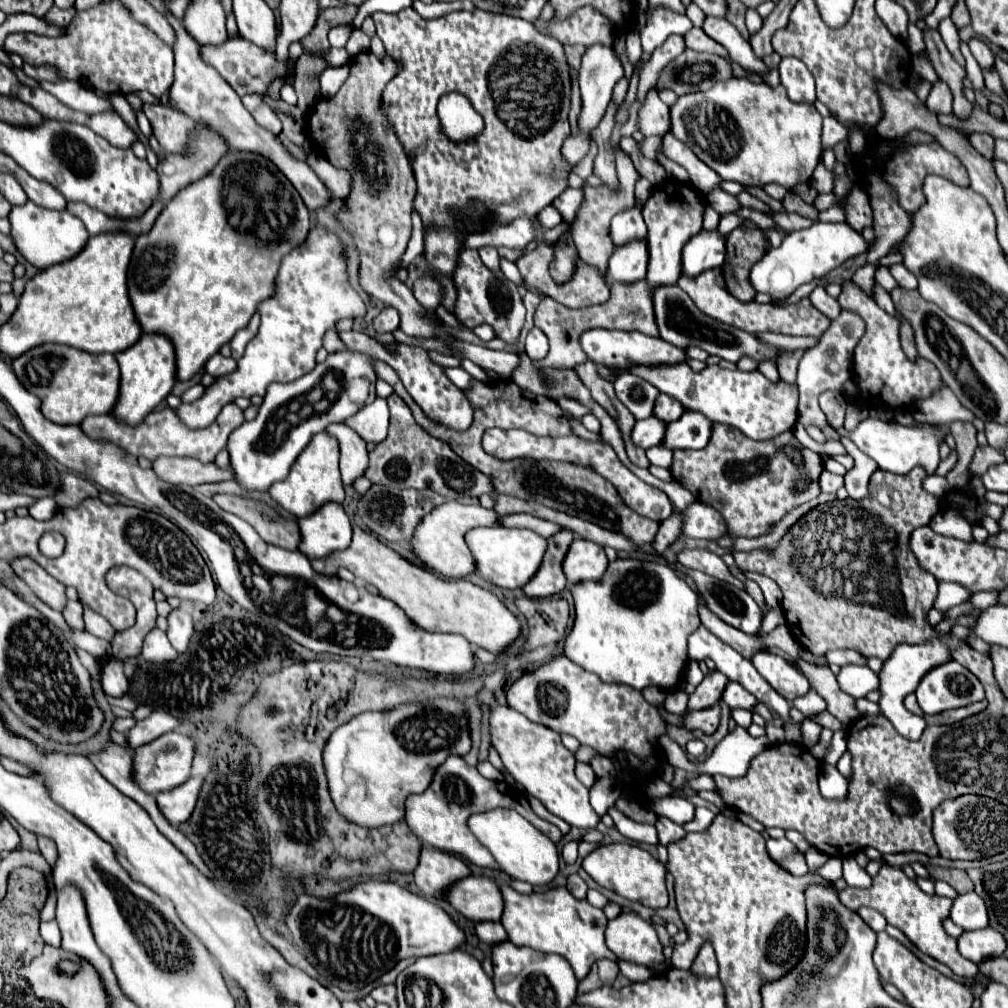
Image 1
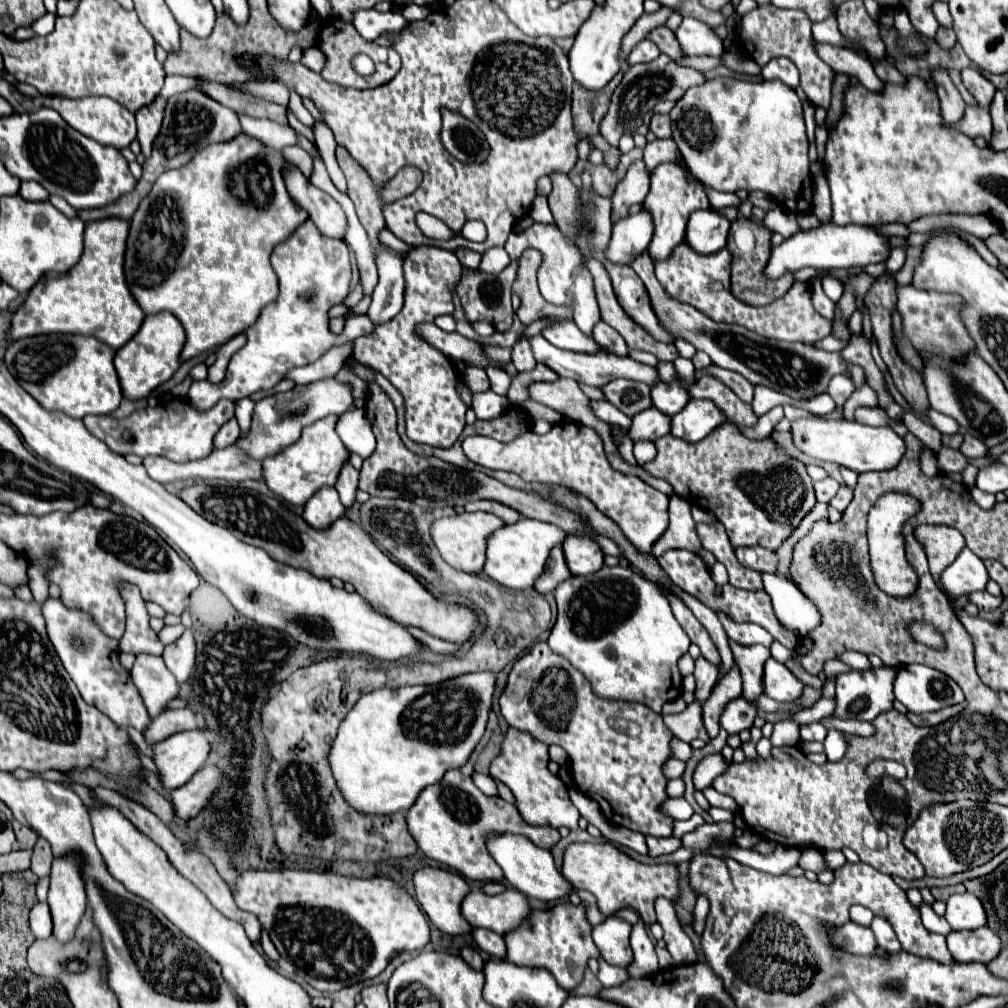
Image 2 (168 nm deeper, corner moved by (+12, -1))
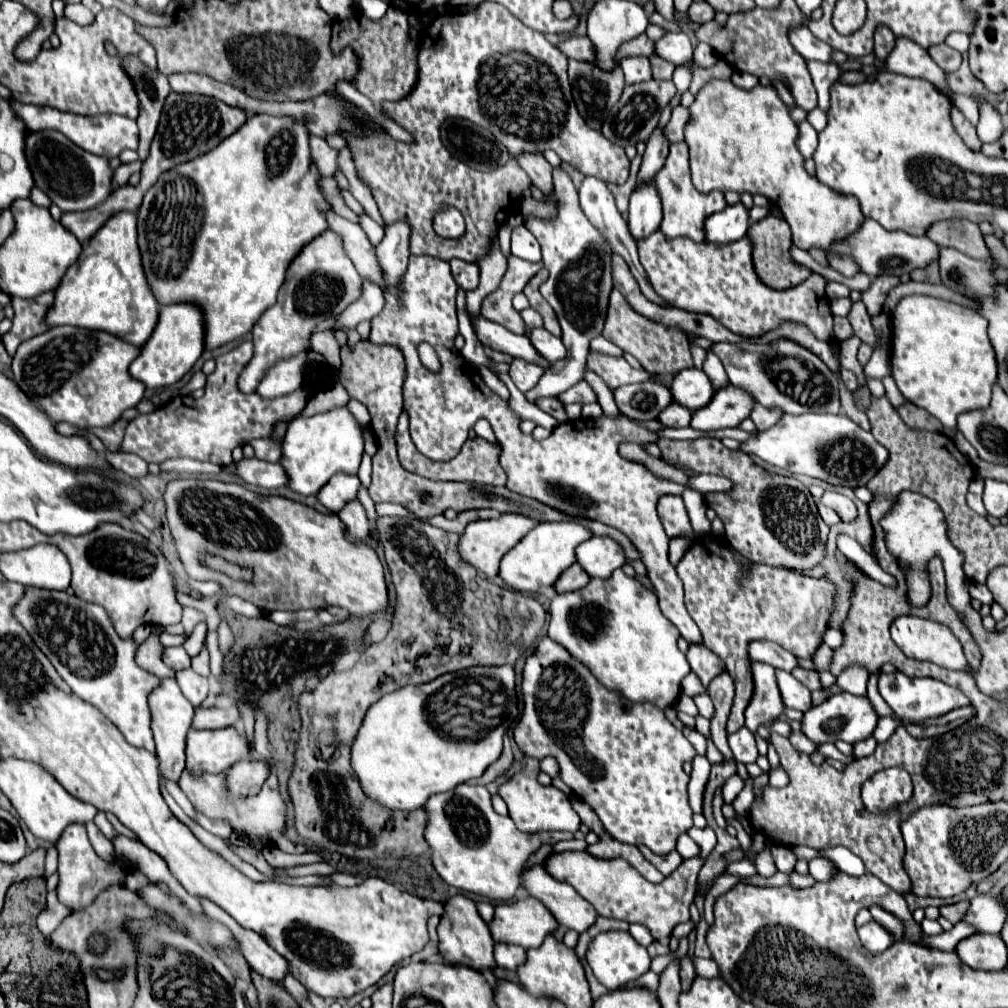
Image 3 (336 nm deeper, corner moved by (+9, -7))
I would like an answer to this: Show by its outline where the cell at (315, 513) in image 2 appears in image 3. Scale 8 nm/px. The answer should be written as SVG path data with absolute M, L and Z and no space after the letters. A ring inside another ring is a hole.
M338 472L328 480L328 484L318 492L318 500L332 512L340 512L350 500L356 498L360 488L360 480L356 474L344 474Z

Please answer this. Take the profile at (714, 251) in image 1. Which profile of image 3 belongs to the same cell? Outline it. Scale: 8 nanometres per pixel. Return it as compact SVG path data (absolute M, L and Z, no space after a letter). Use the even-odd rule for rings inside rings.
M738 202L734 206L726 206L722 212L716 212L706 220L706 240L714 244L728 244L740 240L748 232L748 226L748 208Z

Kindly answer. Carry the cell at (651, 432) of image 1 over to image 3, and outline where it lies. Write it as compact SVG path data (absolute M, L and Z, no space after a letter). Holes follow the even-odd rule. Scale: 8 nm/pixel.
M672 402L660 416L658 420L662 424L666 424L668 428L686 428L692 420L692 412L688 408L684 408L682 404L678 402Z

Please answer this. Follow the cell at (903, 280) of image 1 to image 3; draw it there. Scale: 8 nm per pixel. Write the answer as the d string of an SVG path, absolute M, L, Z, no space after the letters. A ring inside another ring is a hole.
M906 296L894 308L890 326L892 378L908 402L924 408L946 428L956 426L958 414L984 410L990 404L998 364L984 316L934 296Z

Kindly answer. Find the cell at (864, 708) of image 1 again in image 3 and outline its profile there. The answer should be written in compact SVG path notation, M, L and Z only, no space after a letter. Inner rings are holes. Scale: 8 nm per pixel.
M740 728L738 732L730 734L728 742L730 742L730 748L734 752L736 762L742 762L742 764L756 762L756 758L758 758L756 742L754 742L754 736L750 732L746 732L746 728Z

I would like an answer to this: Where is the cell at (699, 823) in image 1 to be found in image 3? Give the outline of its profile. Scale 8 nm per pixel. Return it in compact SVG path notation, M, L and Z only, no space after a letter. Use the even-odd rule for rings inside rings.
M690 828L688 834L690 834L692 840L700 846L700 856L702 856L702 858L708 858L710 852L714 850L714 846L716 846L716 834L712 832L712 828L704 828L704 830L700 830L700 828Z

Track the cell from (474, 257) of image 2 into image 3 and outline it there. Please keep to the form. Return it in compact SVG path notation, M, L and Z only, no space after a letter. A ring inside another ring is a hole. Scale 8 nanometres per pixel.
M452 260L452 262L450 262L450 268L452 268L454 282L456 282L458 288L462 288L464 292L470 292L470 290L474 290L474 288L478 286L480 272L476 272L476 264L462 262L462 260Z

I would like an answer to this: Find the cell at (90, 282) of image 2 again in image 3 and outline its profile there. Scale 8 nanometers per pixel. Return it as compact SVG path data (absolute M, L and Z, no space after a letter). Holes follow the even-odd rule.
M118 212L92 236L76 264L68 268L56 288L56 300L46 314L46 322L50 326L68 324L88 330L106 330L130 344L144 346L156 328L158 314L160 304L152 294L142 268L136 214Z

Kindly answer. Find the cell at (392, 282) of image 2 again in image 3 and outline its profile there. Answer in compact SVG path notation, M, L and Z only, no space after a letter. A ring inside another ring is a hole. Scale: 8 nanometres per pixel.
M398 220L386 226L386 236L376 246L376 254L386 278L386 288L392 288L392 284L398 284L404 268L408 266L408 258L410 258L408 240L410 240L410 222Z

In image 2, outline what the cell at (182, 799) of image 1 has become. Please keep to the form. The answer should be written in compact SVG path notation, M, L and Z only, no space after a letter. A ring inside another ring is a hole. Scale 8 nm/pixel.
M213 764L203 766L193 774L193 778L171 792L171 804L175 810L175 816L181 820L189 820L201 812L201 806L209 800L209 794L217 790L217 782L221 780L221 770Z

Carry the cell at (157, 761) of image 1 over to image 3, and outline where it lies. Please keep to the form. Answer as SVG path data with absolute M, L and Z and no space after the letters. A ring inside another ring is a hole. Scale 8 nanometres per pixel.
M236 728L190 730L186 744L186 768L192 772L226 772L234 762L250 754L250 742Z

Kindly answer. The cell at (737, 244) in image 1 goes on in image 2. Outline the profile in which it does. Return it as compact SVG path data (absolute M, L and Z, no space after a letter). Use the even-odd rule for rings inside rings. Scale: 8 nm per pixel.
M745 220L745 226L753 226L753 240L755 240L755 246L741 252L739 248L735 248L735 226L729 230L729 238L727 238L727 248L733 256L733 262L731 262L731 292L737 300L745 302L745 304L753 304L753 306L763 306L763 304L769 304L777 298L781 298L793 284L793 276L789 274L789 278L781 278L777 282L765 282L765 278L761 278L761 270L765 268L765 262L769 258L769 250L771 250L771 232L761 224L761 222L755 222L755 220Z

